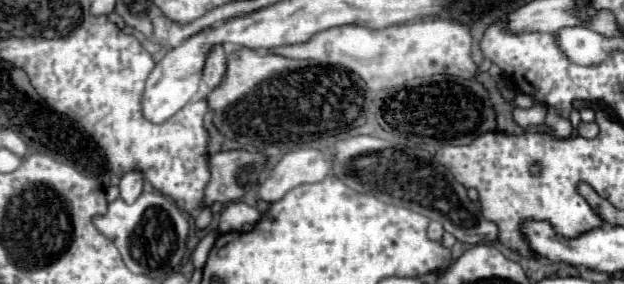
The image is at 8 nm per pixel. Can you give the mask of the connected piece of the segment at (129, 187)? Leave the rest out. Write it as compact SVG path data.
M127 172L123 178L121 178L121 182L119 182L119 190L121 190L121 198L125 200L125 202L135 202L137 198L139 198L139 194L143 192L143 176L139 174L139 172Z

